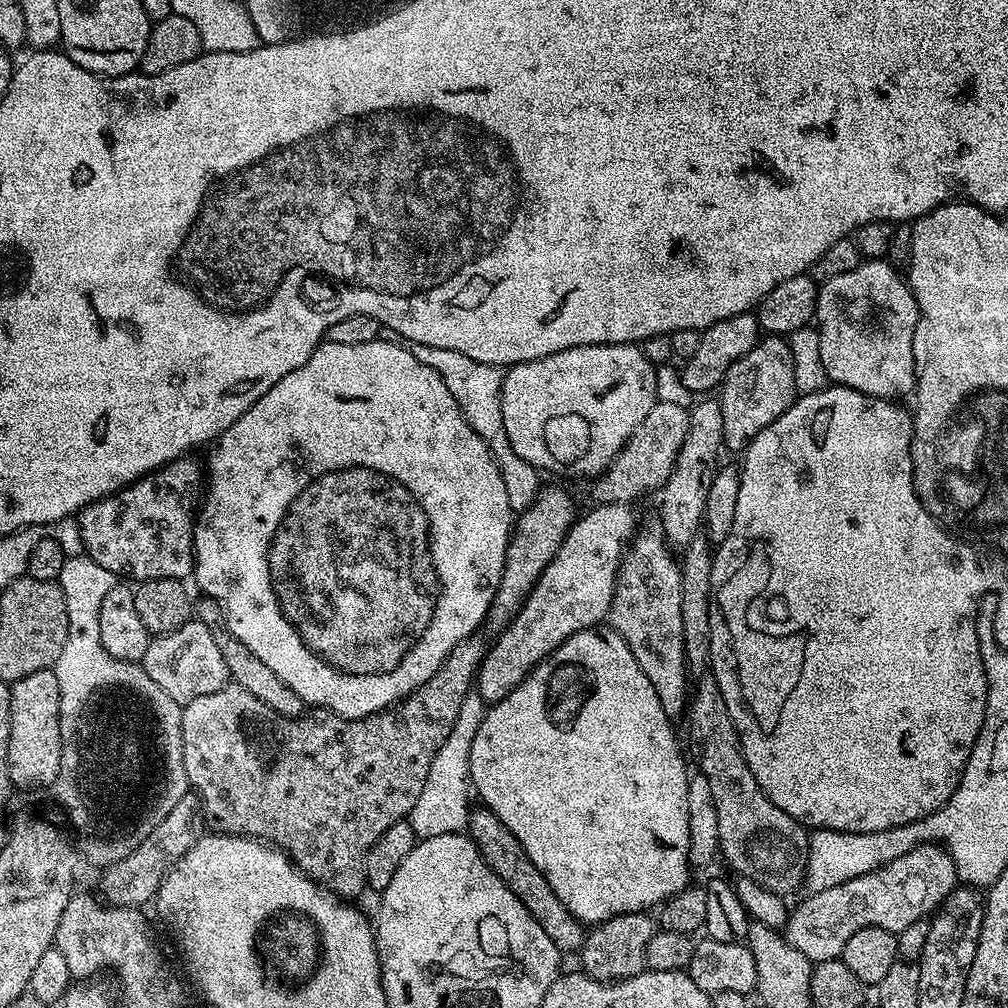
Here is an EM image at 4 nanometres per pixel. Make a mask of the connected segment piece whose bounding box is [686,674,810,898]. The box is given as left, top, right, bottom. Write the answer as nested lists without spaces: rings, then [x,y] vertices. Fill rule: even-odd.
[[[705,674],[695,681],[694,693],[686,710],[688,720],[688,744],[692,747],[692,756],[696,759],[695,767],[710,782],[710,794],[714,802],[714,810],[718,810],[718,838],[720,839],[719,855],[733,868],[737,877],[752,879],[758,886],[770,890],[785,898],[791,897],[796,887],[803,885],[808,870],[808,838],[809,829],[799,824],[790,814],[778,810],[770,798],[758,786],[754,774],[750,774],[750,766],[740,749],[740,739],[736,733],[734,722],[730,718],[730,710],[726,706],[726,698],[722,698],[722,690],[718,690],[718,682],[711,674]]]

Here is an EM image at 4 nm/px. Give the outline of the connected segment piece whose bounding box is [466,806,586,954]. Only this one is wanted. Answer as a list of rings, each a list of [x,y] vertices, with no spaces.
[[[477,806],[469,811],[466,832],[471,836],[474,846],[482,854],[486,866],[490,866],[490,870],[494,870],[494,874],[498,874],[498,878],[502,878],[502,882],[508,887],[510,894],[514,894],[514,898],[518,898],[518,902],[522,902],[522,906],[526,906],[526,910],[530,910],[530,918],[534,918],[534,922],[538,922],[538,926],[542,926],[542,930],[546,930],[550,942],[554,942],[554,946],[558,946],[561,954],[579,953],[581,946],[584,945],[585,925],[581,924],[578,918],[574,918],[570,914],[570,910],[566,910],[566,906],[562,906],[562,902],[558,902],[558,894],[554,894],[554,890],[550,890],[550,882],[546,882],[542,870],[538,870],[538,866],[534,866],[534,862],[530,862],[530,854],[526,854],[526,850],[522,850],[518,838],[514,838],[514,834],[506,826],[506,822],[498,819],[490,809]]]

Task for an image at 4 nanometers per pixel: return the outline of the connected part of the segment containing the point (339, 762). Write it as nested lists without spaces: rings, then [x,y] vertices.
[[[473,634],[467,640],[462,641],[456,649],[448,655],[446,662],[418,690],[414,690],[404,700],[399,700],[391,708],[383,708],[380,712],[370,714],[361,720],[347,720],[341,716],[335,716],[333,712],[317,711],[316,716],[301,715],[299,718],[289,718],[281,716],[279,712],[273,712],[267,708],[250,690],[239,688],[237,684],[229,683],[222,690],[214,690],[214,694],[202,694],[202,698],[194,698],[190,703],[182,708],[182,762],[186,766],[186,778],[191,791],[199,796],[204,807],[204,819],[207,827],[213,833],[225,836],[247,836],[249,838],[259,838],[279,848],[291,858],[297,868],[301,868],[311,880],[321,884],[323,888],[334,893],[341,898],[353,898],[360,891],[365,891],[366,881],[364,871],[366,870],[366,858],[378,842],[378,838],[394,822],[403,820],[412,813],[414,802],[418,802],[418,794],[422,794],[422,785],[426,783],[426,773],[430,770],[430,762],[434,762],[434,754],[438,754],[438,746],[446,742],[446,737],[450,735],[450,730],[454,727],[454,722],[458,718],[458,706],[462,706],[466,694],[473,691],[474,681],[480,671],[480,664],[484,661],[485,654],[488,653],[489,645],[484,644],[483,635]]]

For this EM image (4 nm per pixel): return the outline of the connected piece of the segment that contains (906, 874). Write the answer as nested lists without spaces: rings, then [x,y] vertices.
[[[925,842],[894,858],[894,862],[876,872],[862,874],[862,878],[854,878],[843,886],[830,886],[830,890],[805,895],[805,900],[789,911],[788,925],[782,930],[782,935],[790,942],[790,946],[794,946],[794,950],[806,954],[806,958],[811,960],[813,965],[818,965],[824,960],[843,957],[846,942],[850,942],[850,934],[855,934],[857,930],[878,926],[887,932],[899,934],[908,929],[915,929],[921,923],[919,920],[931,917],[957,887],[956,867],[948,849],[936,842]]]

